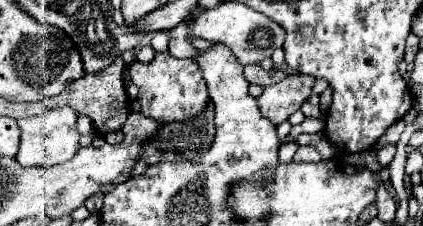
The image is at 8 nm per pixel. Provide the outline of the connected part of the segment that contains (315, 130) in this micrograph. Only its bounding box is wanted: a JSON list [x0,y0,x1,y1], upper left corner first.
[290,118,323,139]

